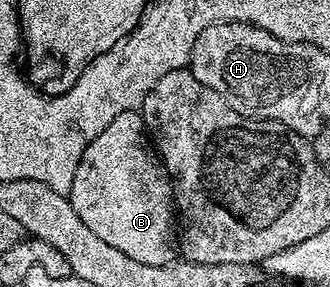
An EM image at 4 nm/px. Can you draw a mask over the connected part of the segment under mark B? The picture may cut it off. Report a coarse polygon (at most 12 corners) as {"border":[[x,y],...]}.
{"border":[[142,112],[89,145],[69,200],[129,259],[177,257],[177,206]]}

